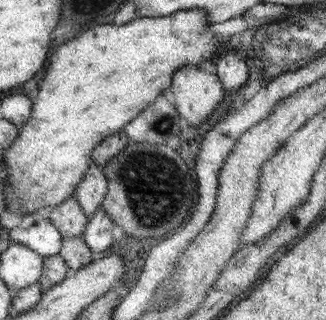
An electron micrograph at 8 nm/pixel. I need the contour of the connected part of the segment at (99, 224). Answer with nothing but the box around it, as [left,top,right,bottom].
[82,209,114,256]

